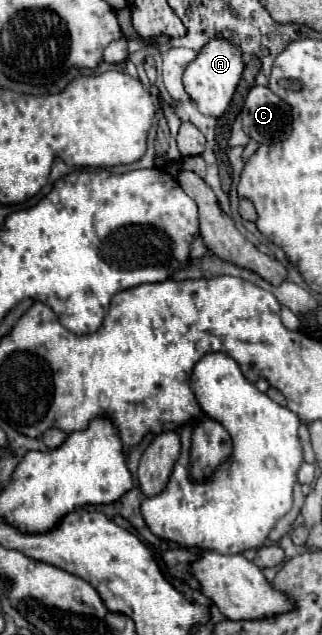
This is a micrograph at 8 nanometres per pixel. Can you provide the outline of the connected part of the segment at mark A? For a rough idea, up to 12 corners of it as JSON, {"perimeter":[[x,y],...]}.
{"perimeter":[[213,36],[185,66],[183,86],[205,116],[229,108],[245,62]]}

